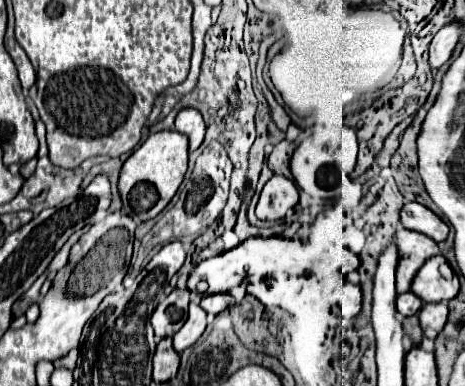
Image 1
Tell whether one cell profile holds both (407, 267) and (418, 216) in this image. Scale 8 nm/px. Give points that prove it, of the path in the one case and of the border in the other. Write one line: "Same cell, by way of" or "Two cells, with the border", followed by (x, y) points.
Two cells, with the border (400, 226), (403, 226), (405, 229), (410, 229), (411, 231), (423, 233), (423, 235), (431, 237), (433, 241), (436, 241), (438, 244), (442, 245)

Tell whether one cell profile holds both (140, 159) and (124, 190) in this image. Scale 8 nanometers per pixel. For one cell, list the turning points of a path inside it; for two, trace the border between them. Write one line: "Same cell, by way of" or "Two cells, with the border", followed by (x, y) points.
Same cell, by way of (132, 174)

